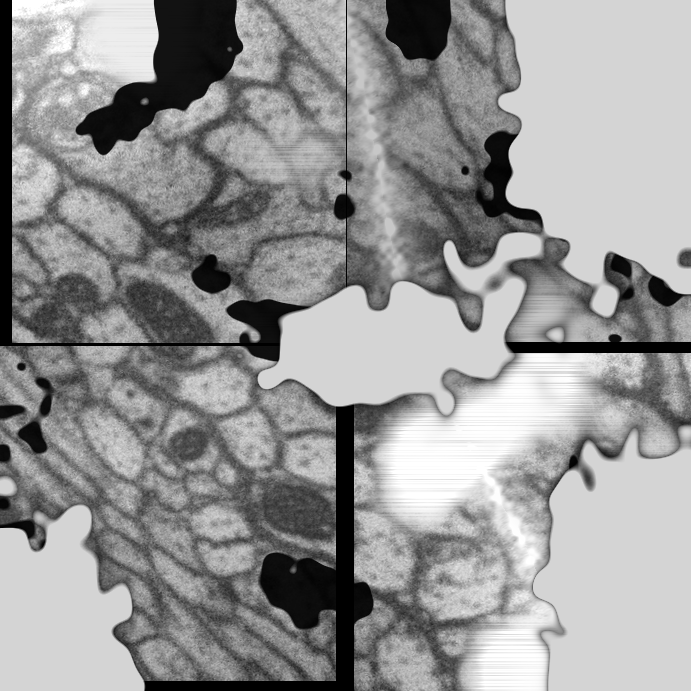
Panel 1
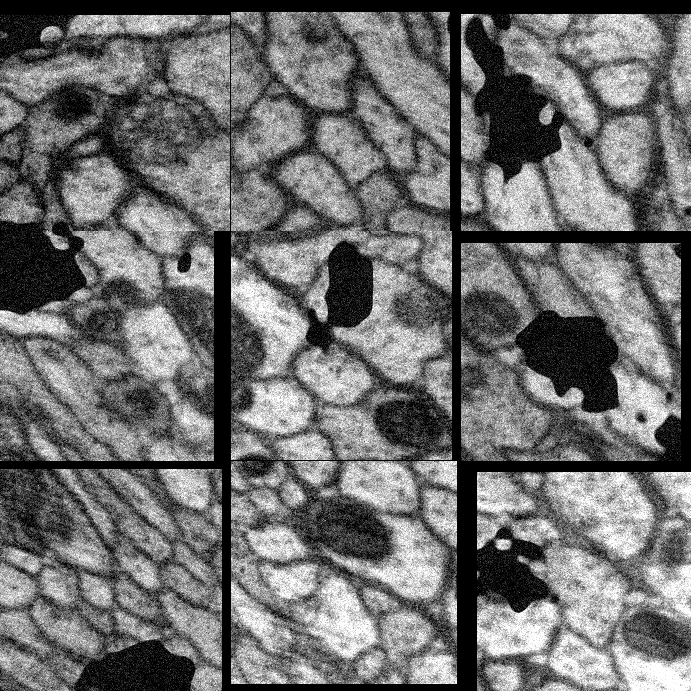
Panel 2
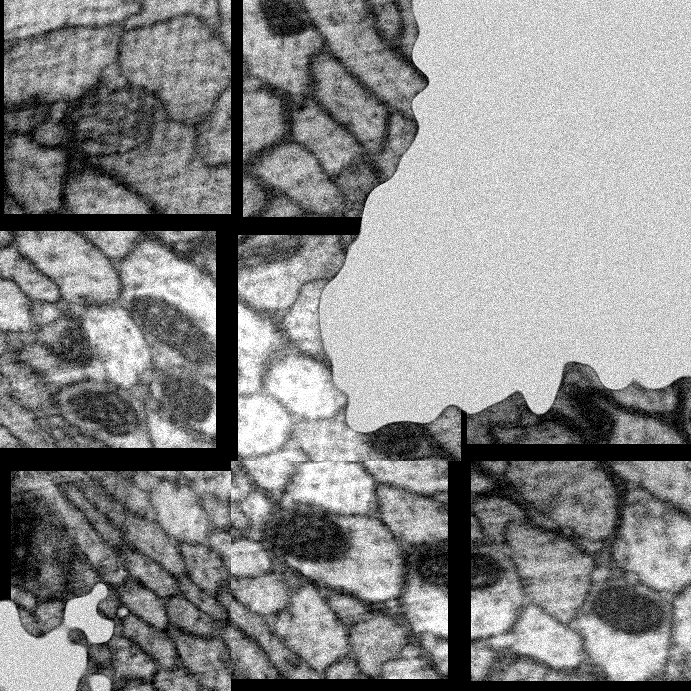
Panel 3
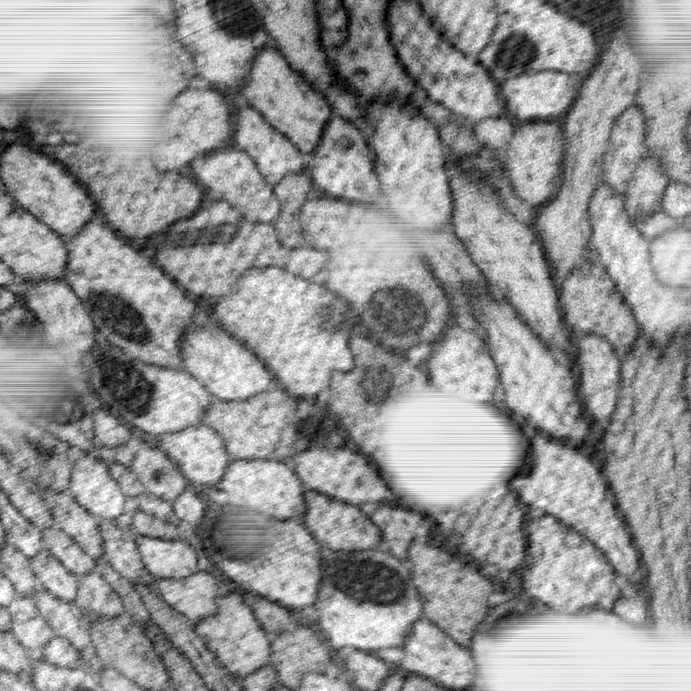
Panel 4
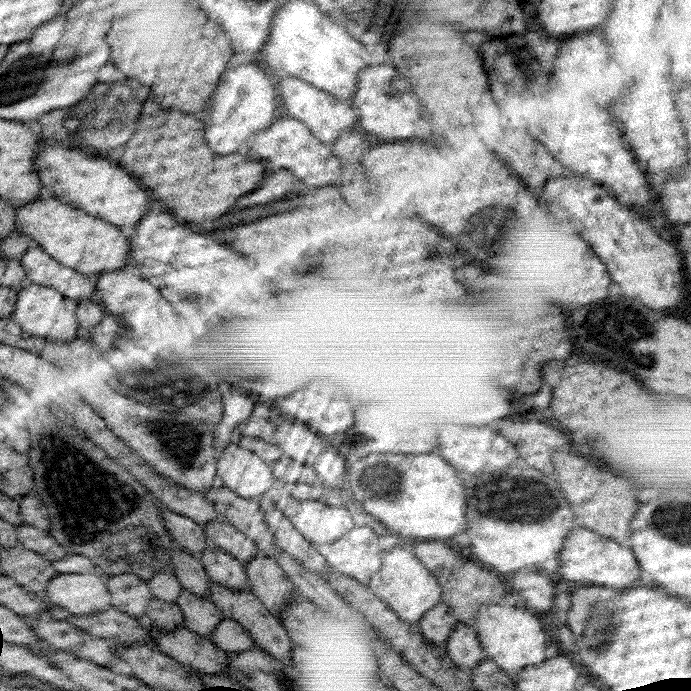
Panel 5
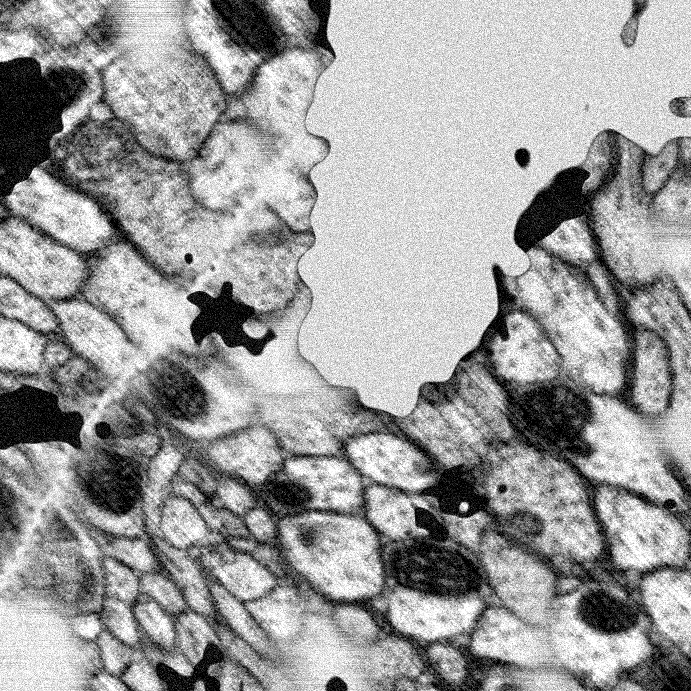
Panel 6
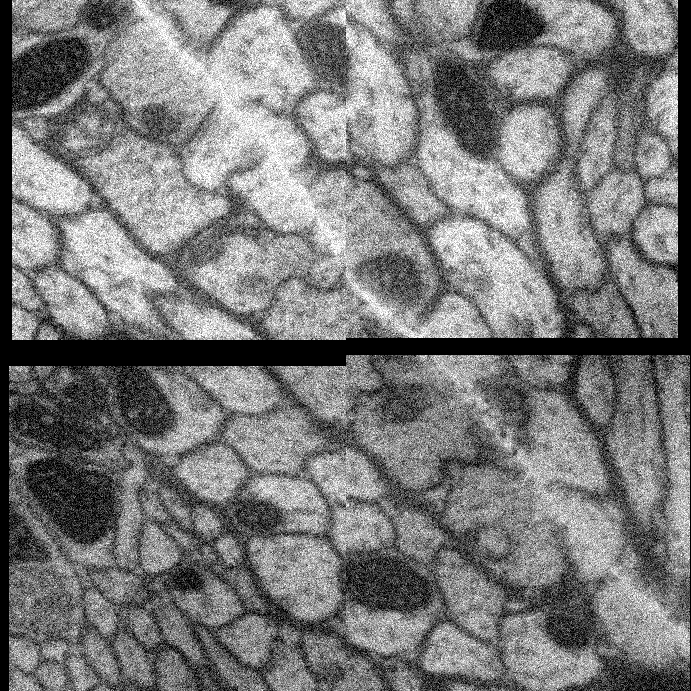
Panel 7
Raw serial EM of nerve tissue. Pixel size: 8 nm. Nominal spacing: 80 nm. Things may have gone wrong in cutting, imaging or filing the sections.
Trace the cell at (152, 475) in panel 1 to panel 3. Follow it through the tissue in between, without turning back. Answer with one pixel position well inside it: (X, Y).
(228, 547)

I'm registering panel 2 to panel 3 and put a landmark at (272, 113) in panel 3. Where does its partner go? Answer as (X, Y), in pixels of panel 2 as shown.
(294, 125)

